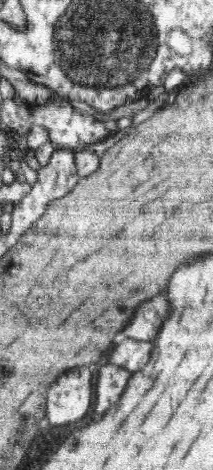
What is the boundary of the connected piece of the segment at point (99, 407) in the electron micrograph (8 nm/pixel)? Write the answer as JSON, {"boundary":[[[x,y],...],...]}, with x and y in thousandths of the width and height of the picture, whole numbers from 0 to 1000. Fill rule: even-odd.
{"boundary":[[[507,772],[465,785],[455,798],[455,845],[446,845],[446,883],[474,887],[521,857],[540,857],[568,836],[587,832],[601,813],[620,806],[620,794],[601,785]]]}

